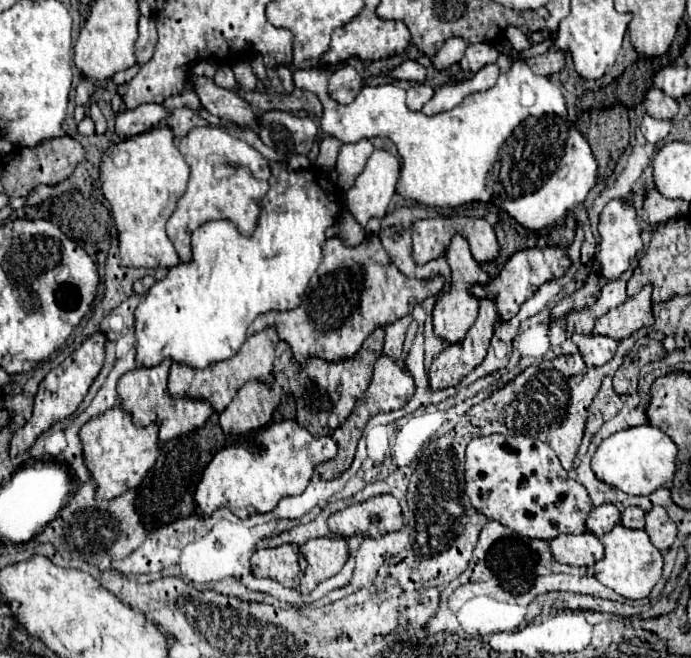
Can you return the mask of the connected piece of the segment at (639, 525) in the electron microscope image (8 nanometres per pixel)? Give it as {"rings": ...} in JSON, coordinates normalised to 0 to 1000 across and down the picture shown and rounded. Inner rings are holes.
{"rings":[[[906,771],[897,795],[909,804],[932,804],[932,786],[935,780],[926,771]]]}

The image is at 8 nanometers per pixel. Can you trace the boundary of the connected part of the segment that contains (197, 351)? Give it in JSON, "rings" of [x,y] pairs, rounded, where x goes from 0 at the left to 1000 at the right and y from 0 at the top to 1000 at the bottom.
{"rings":[[[414,245],[394,248],[391,290],[379,305],[379,324],[365,360],[353,360],[336,336],[298,336],[278,354],[278,397],[258,400],[243,409],[234,427],[208,451],[197,470],[197,530],[200,549],[208,558],[223,558],[246,543],[255,552],[275,552],[275,558],[301,558],[321,546],[333,546],[353,521],[362,491],[385,473],[414,473],[431,467],[449,421],[466,400],[466,378],[472,351],[489,336],[495,324],[495,293],[457,257],[423,260]]]}

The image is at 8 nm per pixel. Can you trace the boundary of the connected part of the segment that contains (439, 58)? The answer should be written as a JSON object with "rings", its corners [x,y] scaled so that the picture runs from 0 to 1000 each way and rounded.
{"rings":[[[651,56],[643,71],[631,81],[631,87],[625,90],[628,102],[631,105],[645,105],[657,96],[666,96],[666,90],[671,87],[671,78],[674,78],[677,65],[669,59],[669,56]]]}

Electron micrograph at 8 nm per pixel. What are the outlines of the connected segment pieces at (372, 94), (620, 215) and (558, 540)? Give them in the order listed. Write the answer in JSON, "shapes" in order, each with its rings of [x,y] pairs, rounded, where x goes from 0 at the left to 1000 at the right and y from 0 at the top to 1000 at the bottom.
{"shapes":[[[[799,62],[770,68],[750,81],[741,105],[726,111],[712,135],[680,141],[654,169],[616,178],[608,169],[593,169],[585,157],[585,135],[576,129],[547,129],[527,132],[521,144],[507,160],[492,160],[475,144],[475,108],[460,105],[431,105],[425,111],[425,129],[431,135],[452,138],[469,160],[469,175],[463,193],[469,202],[489,208],[495,217],[515,217],[521,211],[564,208],[582,239],[579,278],[573,284],[590,302],[599,302],[622,315],[663,315],[680,305],[709,305],[718,315],[735,321],[761,348],[784,348],[816,330],[822,318],[834,309],[845,309],[854,287],[865,272],[865,248],[857,236],[851,214],[839,199],[822,184],[819,157],[810,132],[805,132],[793,117],[779,117],[761,99],[761,90],[793,78]]],[[[883,305],[868,327],[865,351],[868,351],[868,369],[860,388],[860,397],[865,403],[865,418],[877,427],[891,427],[909,409],[920,384],[929,378],[929,363],[926,363],[926,348],[920,342],[918,315],[903,305]]],[[[854,807],[839,813],[808,813],[796,822],[796,840],[808,856],[857,862],[871,847],[871,825]]]]}

